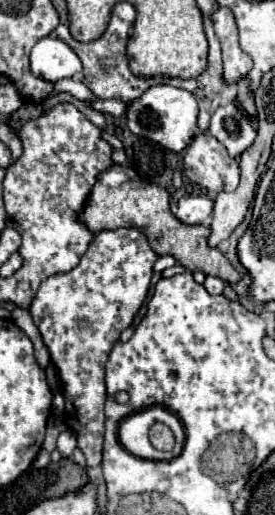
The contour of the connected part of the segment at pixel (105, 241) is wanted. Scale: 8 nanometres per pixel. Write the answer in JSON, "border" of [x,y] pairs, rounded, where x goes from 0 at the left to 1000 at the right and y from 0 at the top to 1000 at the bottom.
{"border":[[[495,445],[364,449],[298,495],[284,518],[247,530],[175,538],[109,596],[124,631],[182,682],[189,705],[233,744],[233,821],[284,849],[284,872],[305,880],[320,907],[371,899],[378,849],[378,705],[436,658],[436,647],[480,631],[509,604],[553,542],[553,515],[575,491],[545,483],[531,456]]]}

